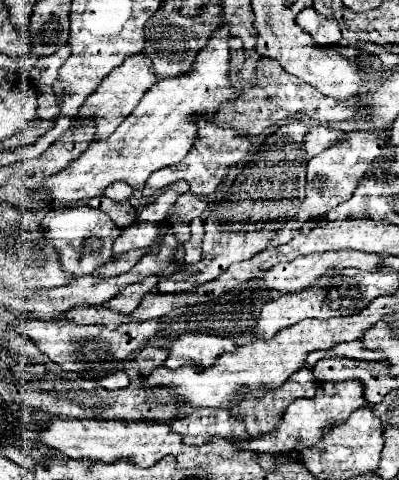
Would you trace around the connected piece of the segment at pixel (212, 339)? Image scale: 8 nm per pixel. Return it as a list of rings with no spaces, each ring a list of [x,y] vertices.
[[[189,332],[181,334],[173,346],[171,354],[167,356],[167,368],[179,368],[187,362],[195,362],[199,366],[211,366],[211,362],[223,354],[223,352],[233,352],[237,346],[221,336],[213,334],[201,334],[201,332]]]

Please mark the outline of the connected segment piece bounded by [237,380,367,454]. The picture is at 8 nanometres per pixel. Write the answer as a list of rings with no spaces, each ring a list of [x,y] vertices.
[[[347,380],[347,382],[337,382],[337,384],[323,382],[317,386],[317,394],[313,398],[297,398],[295,402],[291,402],[287,406],[287,410],[281,416],[281,428],[267,432],[267,434],[261,434],[261,436],[255,436],[255,438],[239,440],[237,444],[239,444],[239,448],[267,452],[267,454],[291,452],[291,450],[295,450],[297,440],[303,440],[307,446],[311,446],[321,438],[323,428],[347,420],[349,414],[353,410],[357,410],[359,406],[367,406],[367,402],[363,400],[361,382],[357,382],[357,380]]]

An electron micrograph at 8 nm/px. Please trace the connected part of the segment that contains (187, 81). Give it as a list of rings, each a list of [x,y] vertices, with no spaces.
[[[221,24],[207,40],[207,46],[197,52],[189,72],[157,80],[109,138],[91,140],[87,150],[71,160],[67,168],[43,178],[41,192],[53,202],[71,204],[103,196],[105,188],[113,182],[127,182],[133,190],[143,190],[151,172],[179,164],[197,138],[199,118],[213,122],[219,106],[237,98],[237,90],[229,80],[231,56],[227,50],[227,36],[229,28]]]

